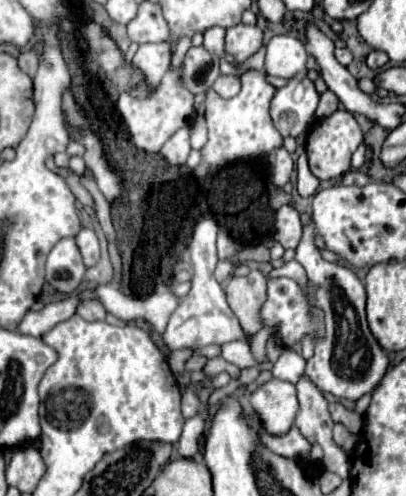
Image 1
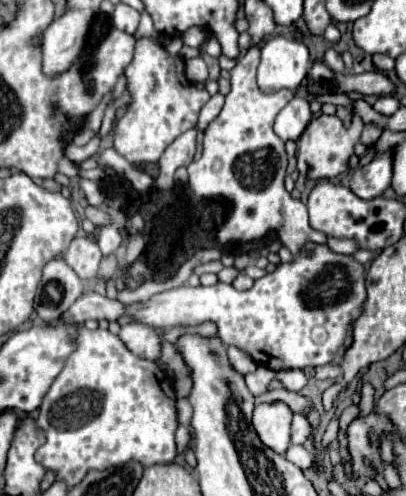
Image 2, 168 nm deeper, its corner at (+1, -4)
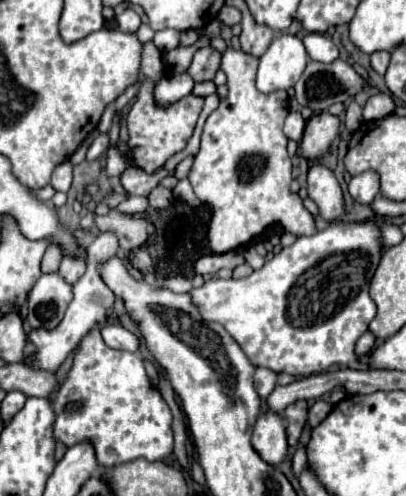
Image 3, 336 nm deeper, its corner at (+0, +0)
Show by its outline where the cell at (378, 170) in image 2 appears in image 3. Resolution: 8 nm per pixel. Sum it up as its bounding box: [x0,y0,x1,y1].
[349,170,381,204]

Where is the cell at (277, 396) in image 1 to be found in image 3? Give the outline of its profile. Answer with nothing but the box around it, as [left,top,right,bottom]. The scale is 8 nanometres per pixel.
[251,412,287,464]

